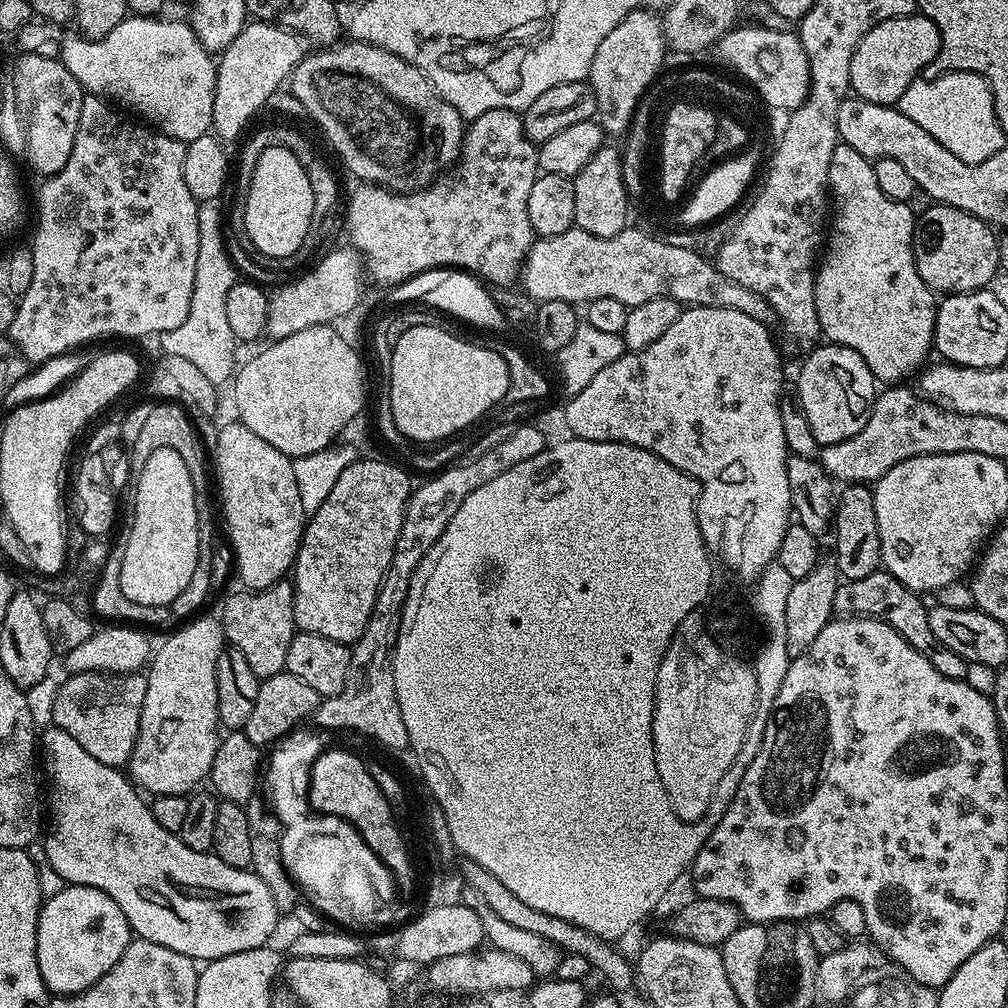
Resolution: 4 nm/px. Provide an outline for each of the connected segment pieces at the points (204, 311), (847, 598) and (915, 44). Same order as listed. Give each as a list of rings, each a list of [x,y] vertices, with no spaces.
[[[203,201],[200,204],[198,263],[195,266],[190,312],[176,330],[159,333],[156,342],[159,342],[165,355],[189,359],[206,378],[222,386],[227,379],[229,381],[233,377],[236,370],[236,361],[234,362],[236,339],[227,322],[226,295],[239,281],[240,274],[228,255],[222,210],[220,214],[218,207],[220,206],[215,201]]]
[[[877,570],[874,574],[866,574],[866,578],[837,583],[832,607],[840,614],[872,616],[875,620],[886,622],[891,628],[898,630],[898,634],[902,634],[902,638],[906,638],[906,642],[910,642],[910,646],[914,646],[918,654],[926,657],[930,666],[934,666],[934,670],[946,674],[948,678],[963,680],[969,666],[968,661],[962,658],[962,654],[950,650],[950,646],[942,646],[942,642],[938,642],[934,630],[930,630],[929,605],[920,600],[923,599],[906,586],[902,586],[902,582],[894,578],[894,574]]]
[[[913,14],[878,22],[864,35],[862,42],[858,42],[854,58],[850,58],[851,91],[859,99],[875,104],[899,105],[906,86],[918,79],[939,53],[940,31],[930,18]]]

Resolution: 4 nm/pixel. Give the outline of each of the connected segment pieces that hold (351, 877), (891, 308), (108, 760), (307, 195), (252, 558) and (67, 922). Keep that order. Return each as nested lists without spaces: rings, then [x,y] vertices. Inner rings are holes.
[[[315,726],[303,728],[293,730],[284,736],[272,748],[274,749],[272,757],[269,760],[267,757],[266,760],[268,792],[272,795],[270,808],[280,827],[278,832],[280,853],[288,877],[302,893],[305,901],[328,920],[345,929],[364,930],[362,928],[372,928],[375,924],[388,924],[396,916],[396,900],[398,901],[396,882],[388,872],[388,867],[376,857],[374,850],[370,850],[370,846],[366,846],[366,842],[360,837],[354,825],[337,816],[314,814],[312,803],[308,801],[308,778],[312,774],[312,767],[316,759],[323,752],[327,752],[333,743],[333,733]]]
[[[837,143],[834,150],[834,158],[830,158],[830,170],[828,171],[828,186],[831,199],[834,201],[834,212],[836,208],[836,221],[833,224],[831,221],[830,235],[827,237],[826,247],[822,252],[822,259],[815,269],[814,306],[818,310],[818,322],[820,323],[823,339],[833,344],[841,344],[858,354],[862,354],[866,366],[870,366],[870,370],[875,374],[877,381],[892,386],[897,382],[907,381],[904,379],[911,372],[914,372],[914,374],[919,373],[925,367],[926,361],[924,359],[927,358],[928,351],[931,353],[934,348],[932,335],[936,325],[938,296],[937,293],[926,286],[926,282],[922,282],[922,278],[916,269],[916,259],[912,253],[912,225],[914,217],[908,209],[907,203],[903,200],[891,200],[886,198],[886,194],[882,194],[882,189],[878,187],[878,178],[874,178],[872,166],[873,161],[866,159],[862,154],[858,154],[858,150],[854,150],[845,144]]]
[[[74,672],[67,677],[65,684],[56,689],[52,724],[70,734],[98,762],[119,769],[127,765],[138,738],[142,702],[146,702],[147,675],[137,672],[126,672],[120,675],[110,672]]]
[[[270,146],[263,150],[254,168],[249,196],[244,205],[245,230],[253,249],[260,256],[269,256],[272,262],[294,254],[306,238],[314,206],[315,192],[311,188],[311,178],[294,153],[282,146]]]
[[[233,422],[224,424],[220,428],[220,433],[216,436],[216,480],[220,483],[220,504],[224,507],[224,524],[228,527],[228,540],[232,543],[232,552],[236,555],[236,572],[240,575],[240,580],[245,589],[255,590],[257,588],[269,588],[285,579],[293,571],[296,563],[296,555],[300,549],[300,540],[304,536],[304,525],[306,523],[306,513],[302,510],[302,494],[298,494],[298,478],[294,478],[293,457],[282,454],[282,450],[274,450],[270,442],[263,438],[258,438],[254,430],[250,430],[245,424]]]
[[[86,885],[65,886],[58,894],[47,897],[40,906],[36,935],[38,970],[42,970],[42,978],[52,996],[73,996],[94,986],[94,982],[98,982],[98,978],[102,978],[102,974],[106,974],[106,970],[110,970],[110,966],[122,958],[126,946],[133,939],[133,930],[114,898]]]

